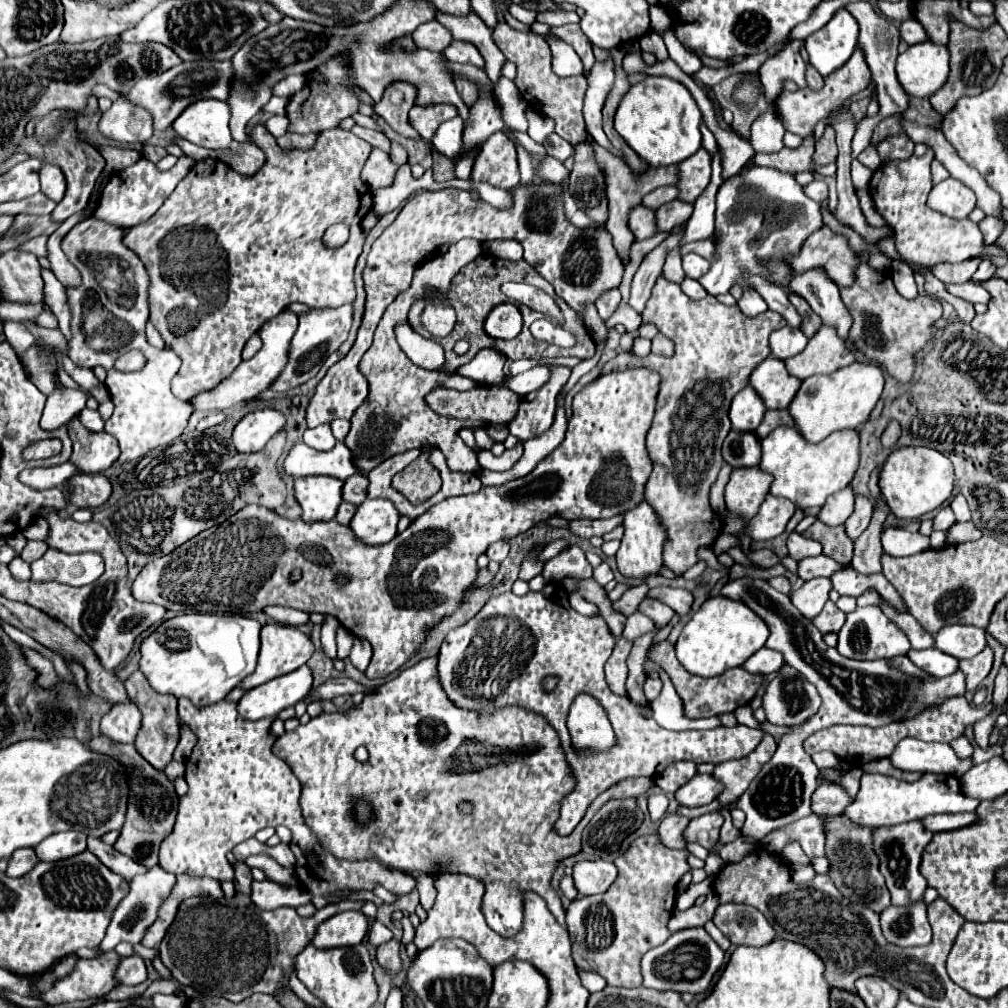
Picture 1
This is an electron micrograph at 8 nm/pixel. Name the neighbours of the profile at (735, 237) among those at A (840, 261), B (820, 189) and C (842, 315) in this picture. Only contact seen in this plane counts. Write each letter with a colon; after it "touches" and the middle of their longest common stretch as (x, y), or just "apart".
A: touches (799, 250)
B: touches (810, 197)
C: touches (788, 283)

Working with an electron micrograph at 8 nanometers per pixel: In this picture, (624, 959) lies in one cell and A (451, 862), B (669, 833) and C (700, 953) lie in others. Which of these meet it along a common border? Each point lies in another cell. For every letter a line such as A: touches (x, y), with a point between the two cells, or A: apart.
A: touches (565, 920)
B: touches (669, 848)
C: touches (645, 952)

